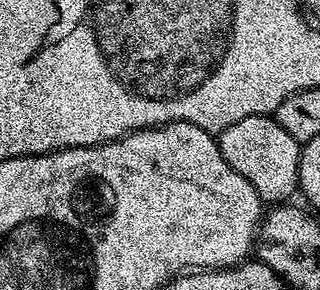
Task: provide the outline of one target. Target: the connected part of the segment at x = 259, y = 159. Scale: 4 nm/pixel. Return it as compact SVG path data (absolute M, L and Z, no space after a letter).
M272 115L243 118L235 122L235 126L223 129L216 141L227 166L243 174L243 178L247 178L247 182L255 186L262 201L277 206L288 201L285 199L292 192L298 191L301 144L295 138L291 138L291 134L287 134L287 130L283 130L283 126L279 126L279 122Z

